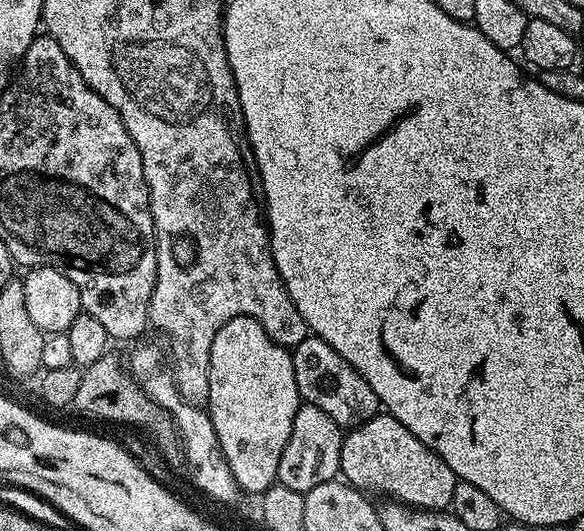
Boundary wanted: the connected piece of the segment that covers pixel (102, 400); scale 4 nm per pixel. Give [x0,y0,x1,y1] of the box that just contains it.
[72,353,185,468]

